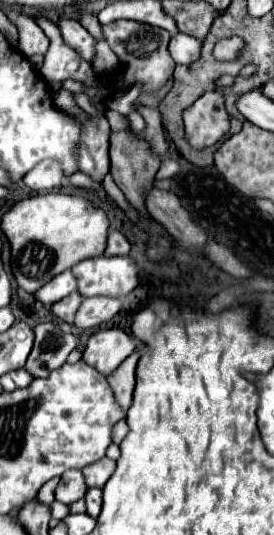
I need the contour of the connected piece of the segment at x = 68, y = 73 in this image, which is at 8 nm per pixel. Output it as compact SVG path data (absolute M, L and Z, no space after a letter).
M38 17L36 23L42 27L46 37L50 39L50 49L40 69L42 77L48 83L62 83L64 79L78 79L86 85L94 85L96 73L92 71L92 65L84 61L76 51L64 45L58 27L48 17Z

